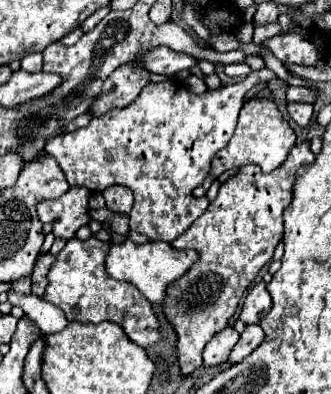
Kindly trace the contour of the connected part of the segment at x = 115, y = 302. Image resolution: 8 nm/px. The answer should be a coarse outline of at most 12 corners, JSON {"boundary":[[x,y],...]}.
{"boundary":[[70,239],[44,301],[68,321],[162,339],[152,305],[104,271],[108,243]]}

